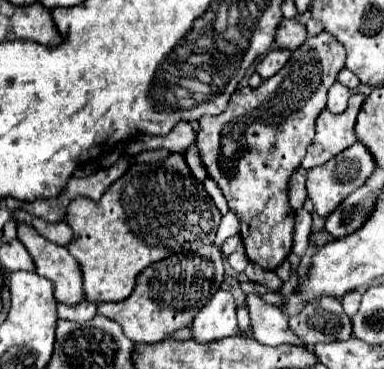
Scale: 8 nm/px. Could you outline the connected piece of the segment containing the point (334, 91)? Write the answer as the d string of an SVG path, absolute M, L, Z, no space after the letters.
M335 82L329 90L329 100L327 100L327 110L333 114L339 114L347 108L347 100L351 96L351 90L343 86L341 82Z

